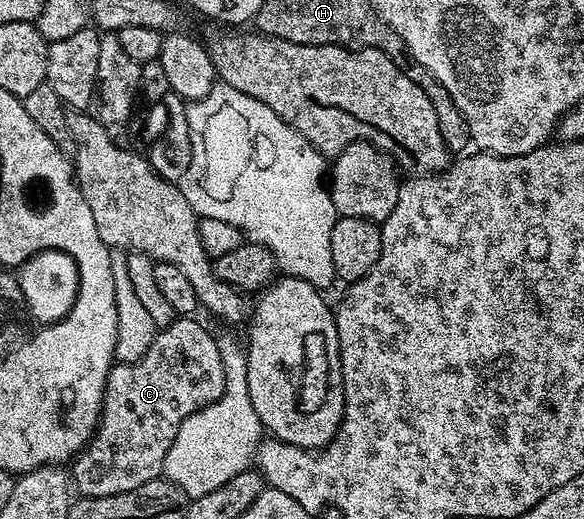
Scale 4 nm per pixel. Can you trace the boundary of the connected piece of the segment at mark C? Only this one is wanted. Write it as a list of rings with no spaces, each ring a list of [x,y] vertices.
[[[178,316],[171,324],[163,328],[157,329],[154,340],[150,344],[150,348],[146,348],[146,352],[136,362],[116,362],[112,367],[112,371],[108,373],[106,380],[106,388],[104,389],[104,399],[102,400],[102,408],[100,409],[100,419],[96,425],[96,431],[92,434],[92,439],[88,441],[87,446],[76,455],[70,466],[70,478],[74,483],[74,490],[77,495],[85,498],[97,498],[98,496],[118,496],[118,492],[130,492],[134,488],[142,488],[142,484],[146,484],[150,480],[161,477],[164,473],[164,461],[166,460],[166,452],[170,452],[170,444],[174,444],[174,436],[178,432],[178,428],[182,424],[182,420],[186,420],[186,416],[190,416],[194,412],[198,412],[202,408],[206,408],[210,404],[214,404],[221,396],[226,388],[226,372],[222,364],[222,356],[220,355],[219,341],[203,326],[197,319],[192,316]]]

